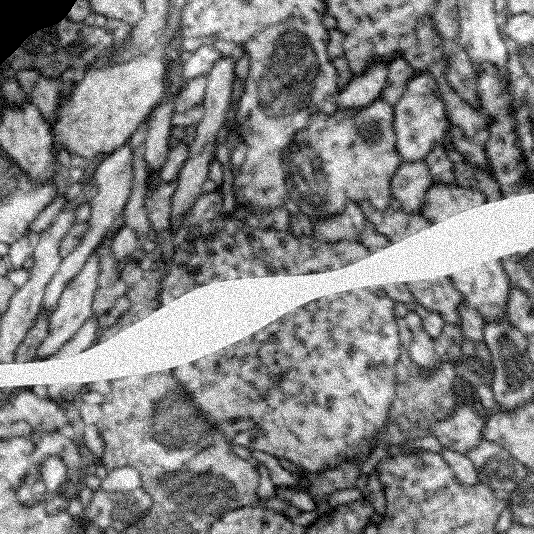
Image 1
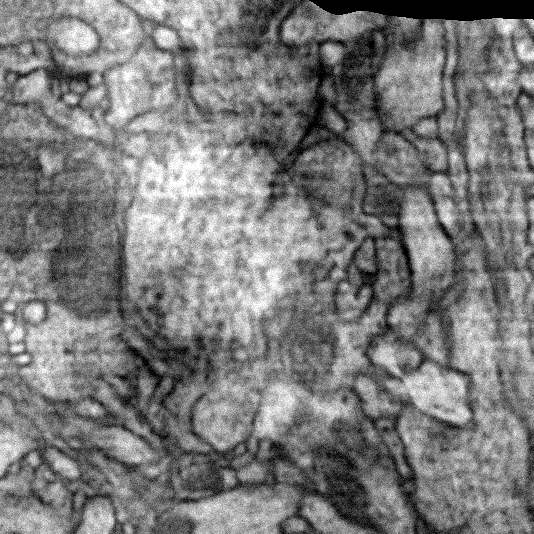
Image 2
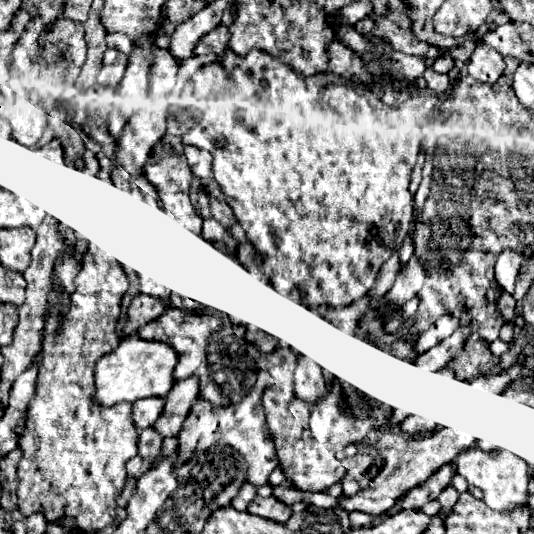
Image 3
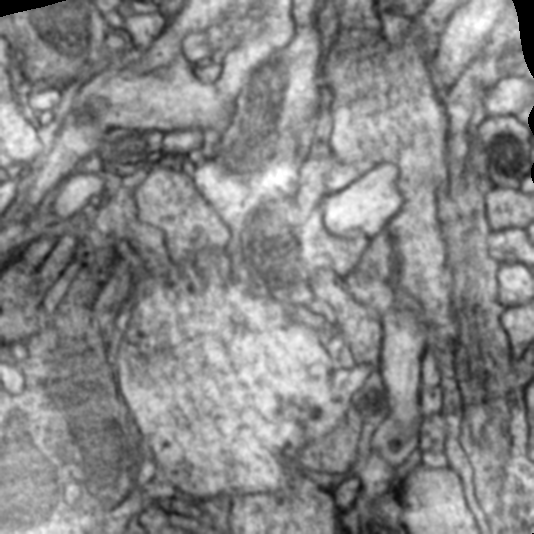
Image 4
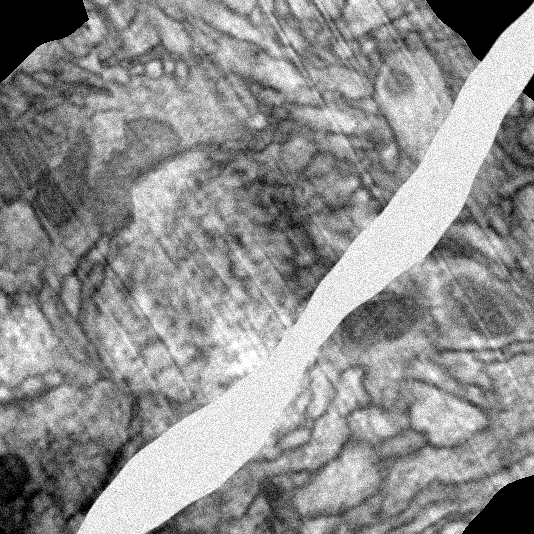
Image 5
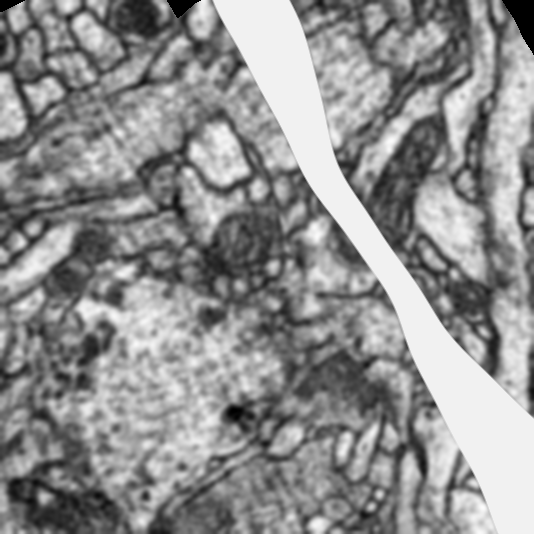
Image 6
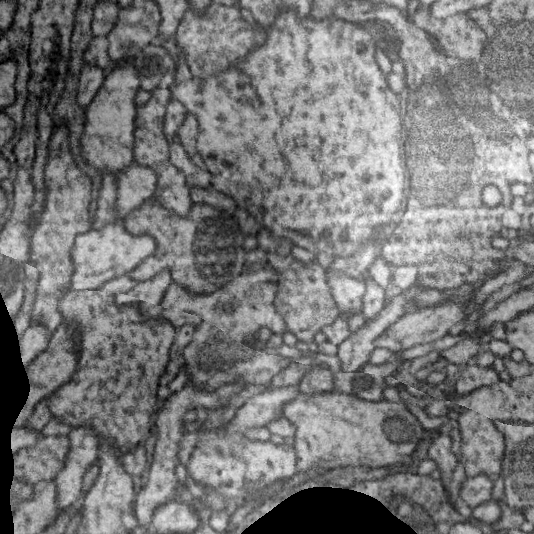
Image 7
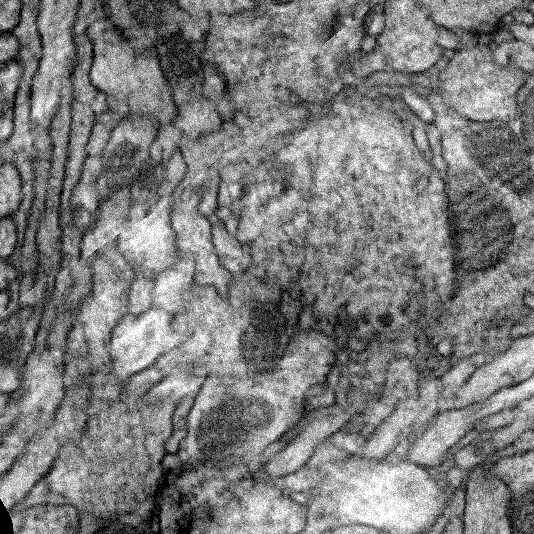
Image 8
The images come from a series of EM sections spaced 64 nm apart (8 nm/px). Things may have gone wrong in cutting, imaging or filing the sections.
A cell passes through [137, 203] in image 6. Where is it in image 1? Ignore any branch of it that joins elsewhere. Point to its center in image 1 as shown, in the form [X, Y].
[410, 183]

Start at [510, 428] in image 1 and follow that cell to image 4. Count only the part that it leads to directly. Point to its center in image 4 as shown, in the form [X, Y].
[436, 515]

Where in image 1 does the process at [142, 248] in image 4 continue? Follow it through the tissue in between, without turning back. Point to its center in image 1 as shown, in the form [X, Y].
[157, 198]

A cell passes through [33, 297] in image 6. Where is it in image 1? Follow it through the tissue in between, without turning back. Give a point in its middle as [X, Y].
[512, 387]

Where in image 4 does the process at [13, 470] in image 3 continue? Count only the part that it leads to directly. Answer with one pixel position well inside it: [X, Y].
[428, 43]

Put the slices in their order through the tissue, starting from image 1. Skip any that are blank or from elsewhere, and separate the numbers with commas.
1, 8, 5, 7, 2, 4, 3, 6

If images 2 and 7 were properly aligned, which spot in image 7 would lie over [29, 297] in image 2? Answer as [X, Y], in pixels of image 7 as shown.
[496, 182]

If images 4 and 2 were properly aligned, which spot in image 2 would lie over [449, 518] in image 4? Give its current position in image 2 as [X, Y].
[421, 65]

